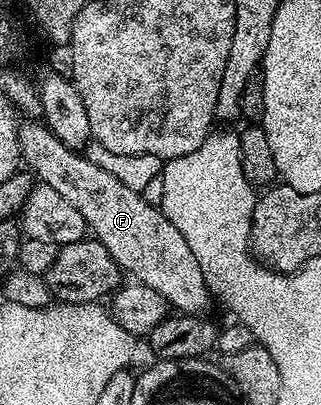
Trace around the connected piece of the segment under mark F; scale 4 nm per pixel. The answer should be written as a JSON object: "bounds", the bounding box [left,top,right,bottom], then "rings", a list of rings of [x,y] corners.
{"bounds":[19,122,207,314],"rings":[[[42,122],[20,123],[19,154],[38,183],[53,186],[65,202],[77,206],[90,235],[109,250],[113,262],[117,262],[126,275],[128,272],[132,281],[157,290],[176,313],[183,314],[185,309],[195,308],[195,296],[199,296],[195,288],[199,288],[199,284],[207,285],[197,266],[197,258],[193,258],[193,250],[189,250],[185,238],[181,238],[181,230],[166,220],[162,211],[148,202],[146,195],[134,192],[87,160],[86,155],[68,148]]]}

